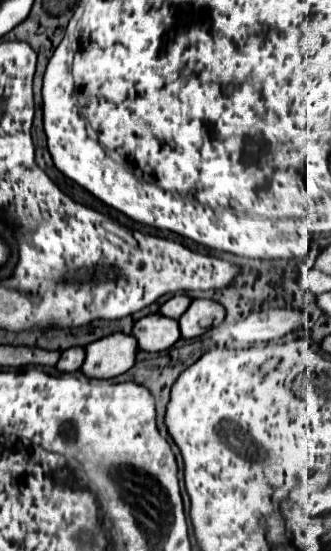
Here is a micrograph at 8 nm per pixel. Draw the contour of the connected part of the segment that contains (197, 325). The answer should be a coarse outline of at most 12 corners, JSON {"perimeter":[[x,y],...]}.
{"perimeter":[[193,300],[179,318],[181,336],[195,338],[225,320],[215,300]]}

